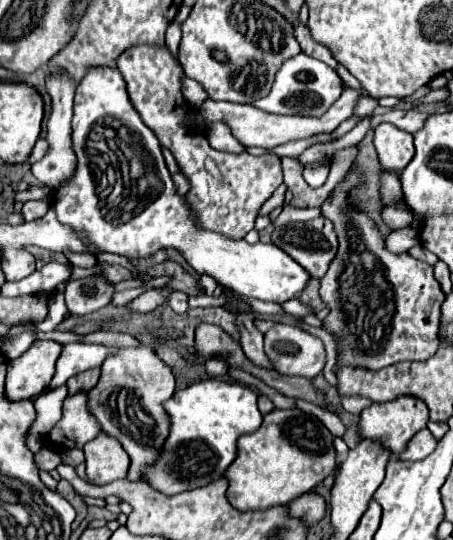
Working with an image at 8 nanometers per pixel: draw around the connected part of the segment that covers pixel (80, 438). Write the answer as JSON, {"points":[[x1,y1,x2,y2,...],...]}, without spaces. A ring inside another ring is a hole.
{"points":[[77,393,65,399,63,419,47,435,49,439,53,439,53,449,81,449,87,441,95,439,101,433,101,427,87,411,85,401,85,393]]}

